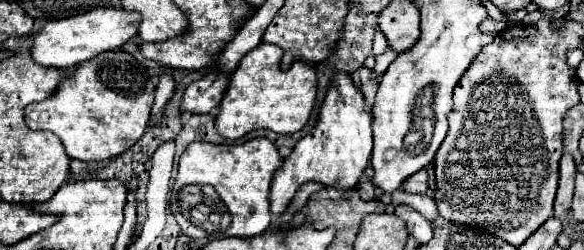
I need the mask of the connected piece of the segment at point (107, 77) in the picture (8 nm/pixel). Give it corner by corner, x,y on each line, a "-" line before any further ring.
113,50
113,52
103,52
93,60
79,64
73,70
73,76
65,78
51,98
37,104
29,104
25,108
25,122
31,130
53,132
63,142
69,158
83,162
103,162
103,160
113,160
119,154
127,152
143,136
151,116
153,100
155,100
155,84
147,68
145,66
141,68
141,62
133,58
129,52

